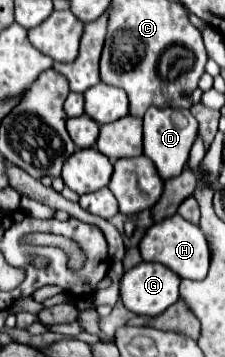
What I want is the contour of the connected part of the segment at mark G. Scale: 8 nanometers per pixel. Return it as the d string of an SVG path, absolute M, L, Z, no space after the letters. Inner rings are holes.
M141 261L125 271L119 293L123 305L135 315L161 315L179 299L179 275L161 263Z

